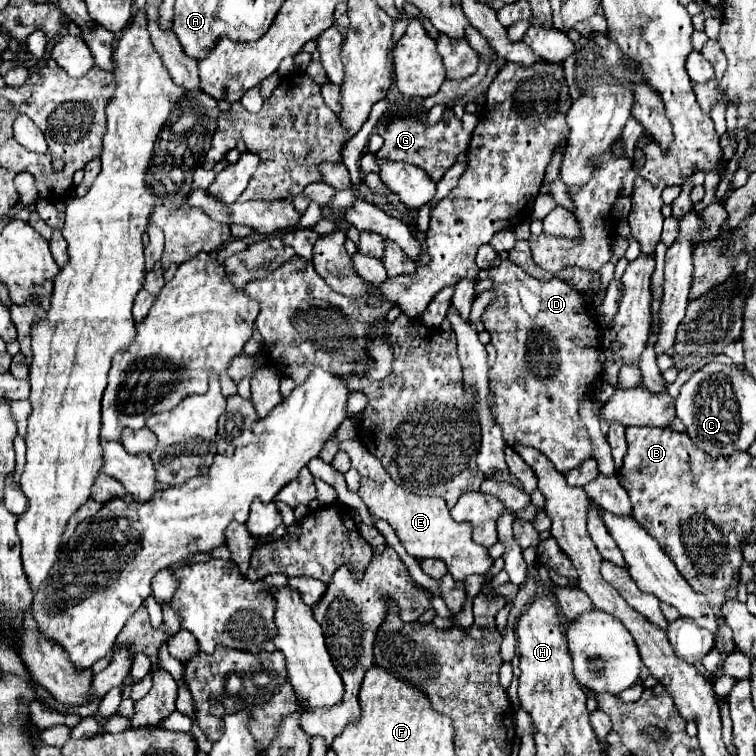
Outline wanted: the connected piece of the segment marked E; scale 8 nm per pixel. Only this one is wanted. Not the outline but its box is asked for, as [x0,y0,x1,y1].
[339,437,492,581]

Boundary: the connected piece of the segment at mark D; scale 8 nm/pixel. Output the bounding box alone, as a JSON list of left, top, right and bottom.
[482,259,604,473]

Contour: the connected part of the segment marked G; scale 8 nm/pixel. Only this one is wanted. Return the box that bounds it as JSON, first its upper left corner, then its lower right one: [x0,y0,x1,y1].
[376,109,470,183]

